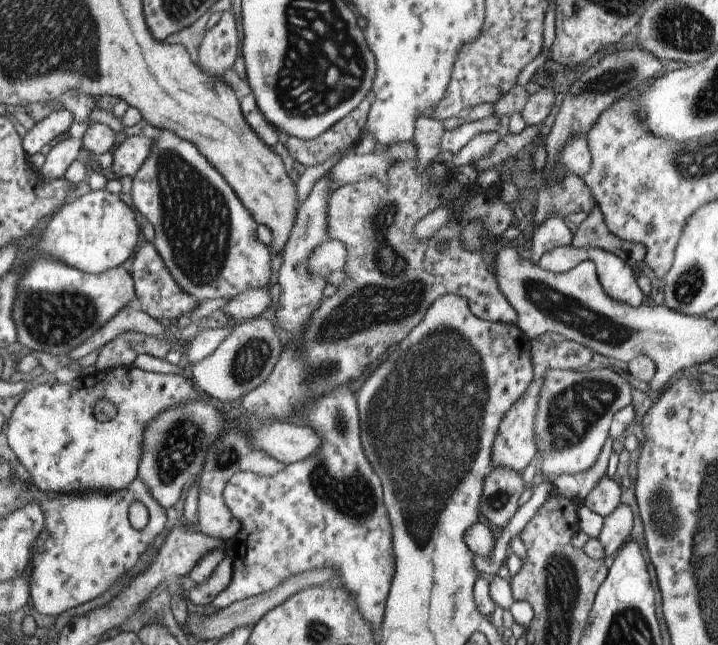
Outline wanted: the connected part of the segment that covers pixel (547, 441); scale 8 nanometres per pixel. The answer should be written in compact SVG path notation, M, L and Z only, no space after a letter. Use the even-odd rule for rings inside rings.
M595 368L585 372L574 370L545 369L538 394L534 434L537 453L541 456L541 470L545 479L556 475L583 472L598 459L599 452L608 434L608 428L615 411L631 402L629 385L620 371L611 368Z

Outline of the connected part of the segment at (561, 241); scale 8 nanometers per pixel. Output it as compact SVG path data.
M551 216L536 226L531 236L530 259L533 264L548 250L558 246L567 246L571 242L572 234L565 227L563 219L559 216Z

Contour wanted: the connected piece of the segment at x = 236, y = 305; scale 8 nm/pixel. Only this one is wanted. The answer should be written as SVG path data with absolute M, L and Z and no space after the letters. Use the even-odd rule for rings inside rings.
M268 286L241 291L230 297L223 312L241 321L259 317L271 304L267 290Z

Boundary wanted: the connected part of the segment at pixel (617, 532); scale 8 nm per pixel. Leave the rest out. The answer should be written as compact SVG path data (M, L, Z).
M619 503L615 510L603 517L598 541L604 550L604 558L617 552L623 544L629 542L633 526L633 515L625 503Z

